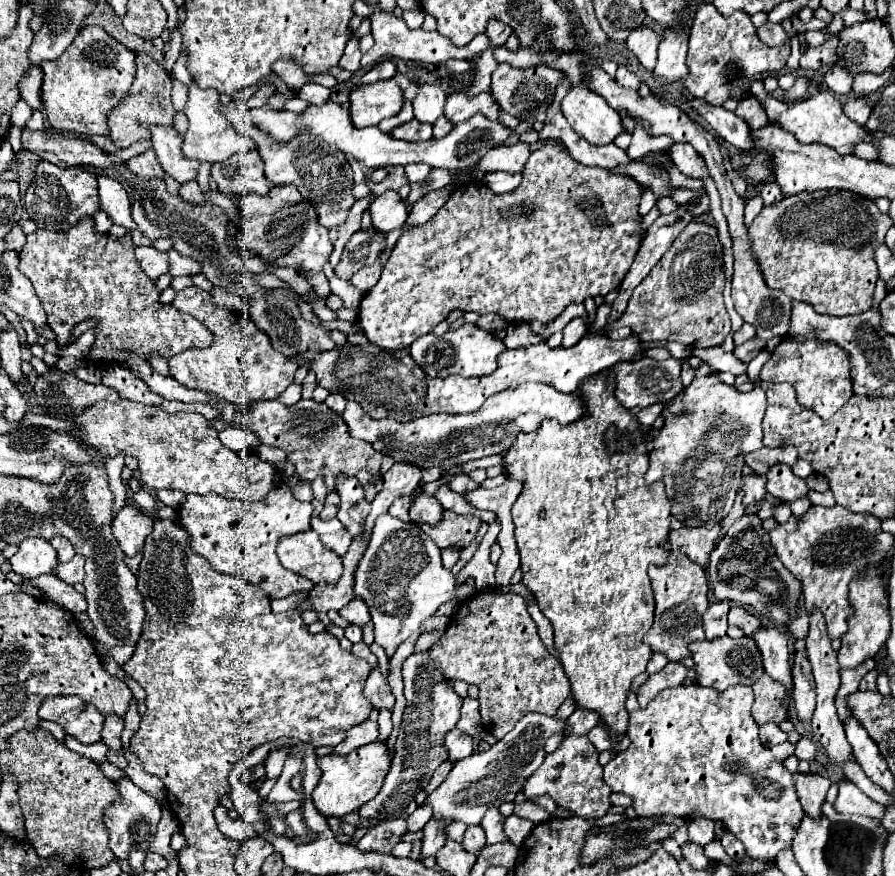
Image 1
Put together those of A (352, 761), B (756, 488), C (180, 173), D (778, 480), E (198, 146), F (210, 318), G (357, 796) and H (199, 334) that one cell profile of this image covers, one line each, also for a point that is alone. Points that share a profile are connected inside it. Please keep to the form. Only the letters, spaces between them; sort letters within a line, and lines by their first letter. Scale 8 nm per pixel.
A G
B
C
D
E
F
H

